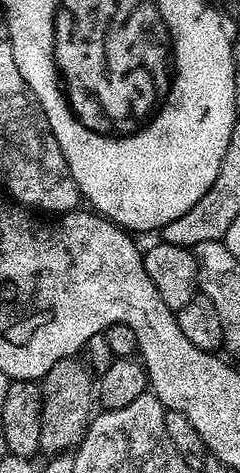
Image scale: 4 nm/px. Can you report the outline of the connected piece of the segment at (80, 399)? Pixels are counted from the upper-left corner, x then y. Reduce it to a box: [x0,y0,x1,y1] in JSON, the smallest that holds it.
[40,359,96,454]

